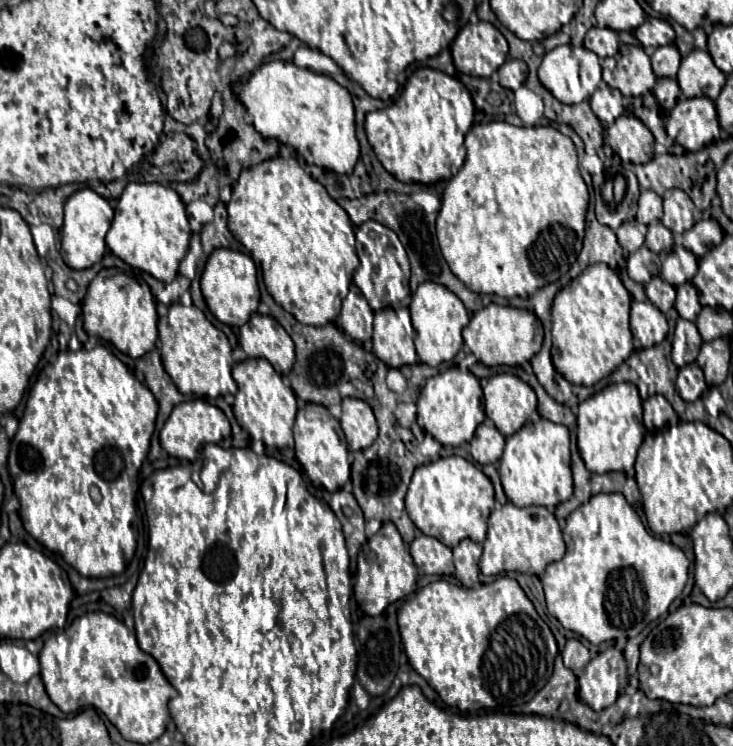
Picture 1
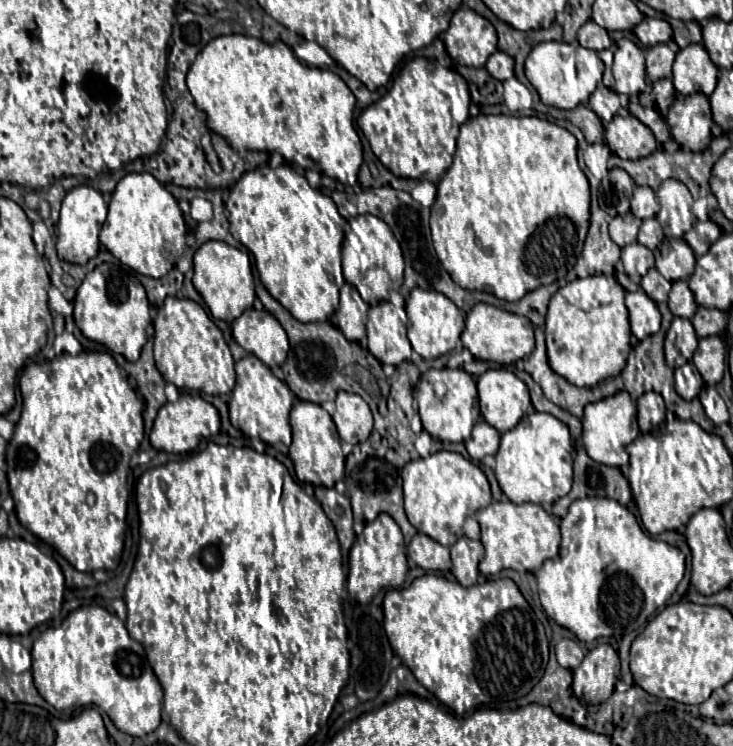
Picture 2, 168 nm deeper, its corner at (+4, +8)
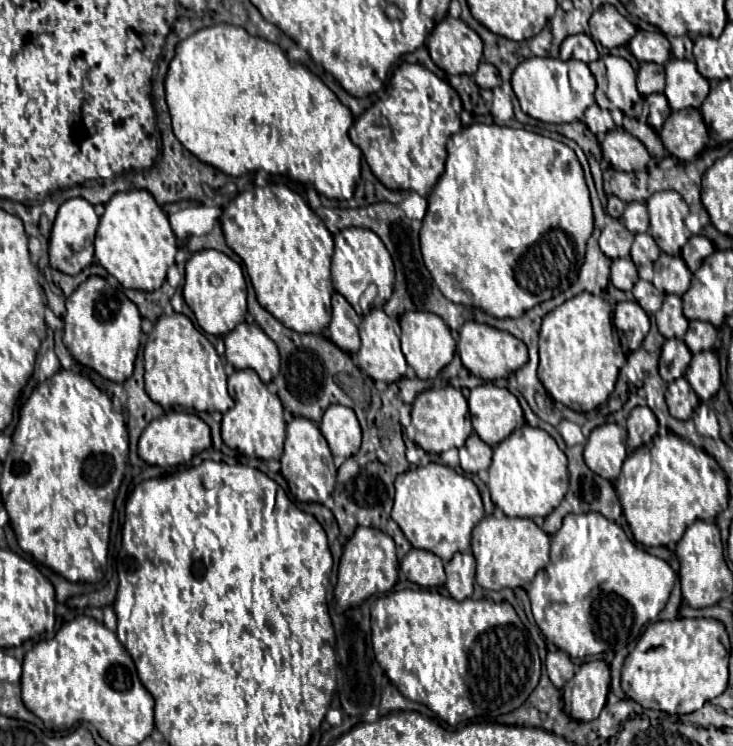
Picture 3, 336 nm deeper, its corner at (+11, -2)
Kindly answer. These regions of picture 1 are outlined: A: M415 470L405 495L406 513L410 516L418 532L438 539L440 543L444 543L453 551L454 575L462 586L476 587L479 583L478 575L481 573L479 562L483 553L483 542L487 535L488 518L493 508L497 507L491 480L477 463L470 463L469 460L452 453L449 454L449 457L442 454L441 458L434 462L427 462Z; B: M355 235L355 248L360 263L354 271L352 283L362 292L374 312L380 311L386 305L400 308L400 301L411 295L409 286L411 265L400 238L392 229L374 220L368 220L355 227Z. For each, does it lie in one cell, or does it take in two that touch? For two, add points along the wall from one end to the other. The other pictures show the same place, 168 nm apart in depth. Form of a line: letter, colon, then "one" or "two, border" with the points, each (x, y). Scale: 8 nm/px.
A: two, border (482, 544), (470, 538), (464, 538), (450, 549)
B: one

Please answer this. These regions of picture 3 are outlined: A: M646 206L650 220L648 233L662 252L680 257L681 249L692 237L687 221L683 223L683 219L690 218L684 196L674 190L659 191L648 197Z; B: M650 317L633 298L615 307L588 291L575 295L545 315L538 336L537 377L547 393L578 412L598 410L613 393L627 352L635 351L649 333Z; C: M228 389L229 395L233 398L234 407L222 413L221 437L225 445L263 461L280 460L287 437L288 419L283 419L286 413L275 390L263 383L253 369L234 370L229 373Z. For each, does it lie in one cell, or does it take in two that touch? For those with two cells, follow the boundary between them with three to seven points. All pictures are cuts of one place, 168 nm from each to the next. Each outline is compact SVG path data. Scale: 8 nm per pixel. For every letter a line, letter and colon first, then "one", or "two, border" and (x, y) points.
A: one
B: two, border (614, 307), (612, 323), (620, 345), (627, 351)
C: one

